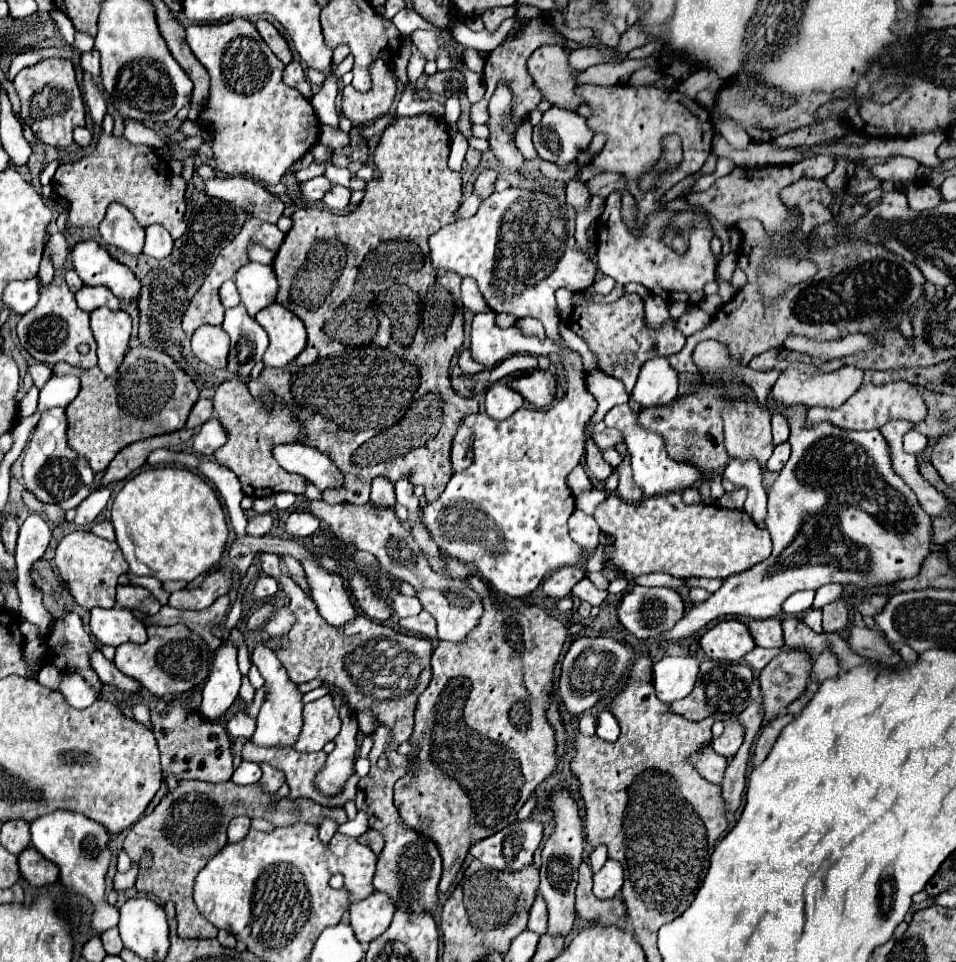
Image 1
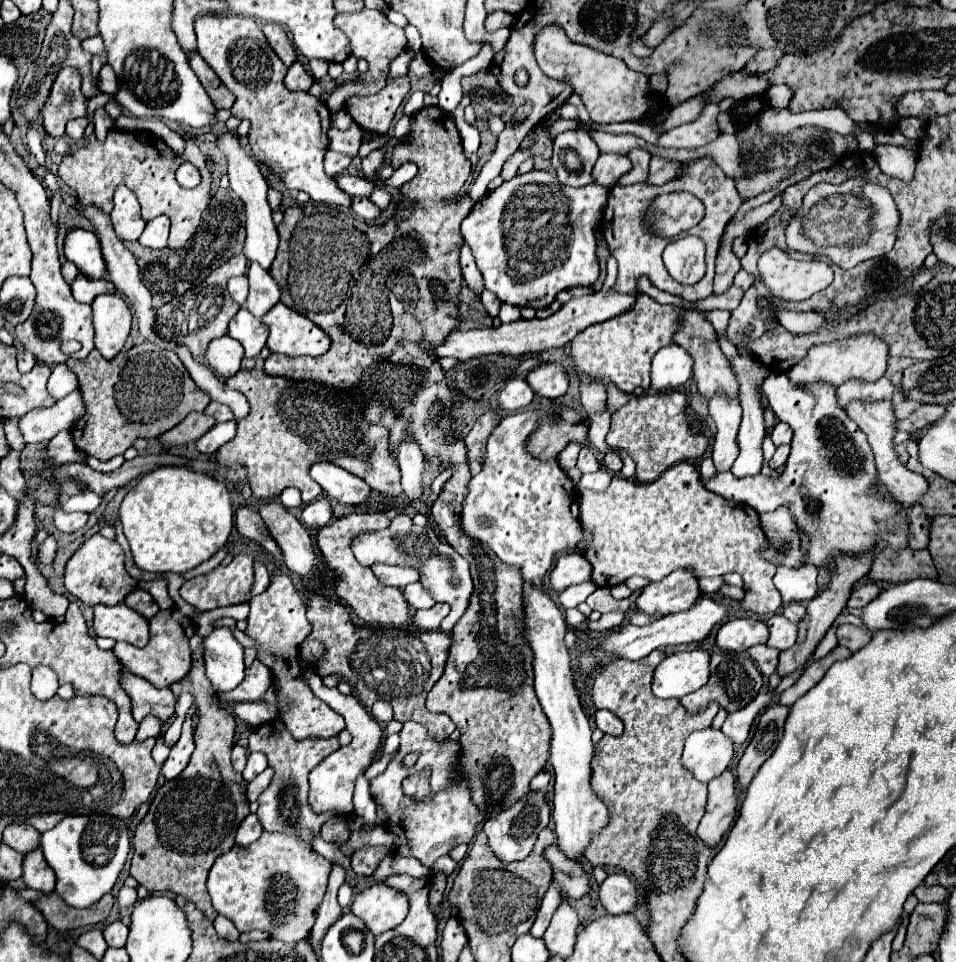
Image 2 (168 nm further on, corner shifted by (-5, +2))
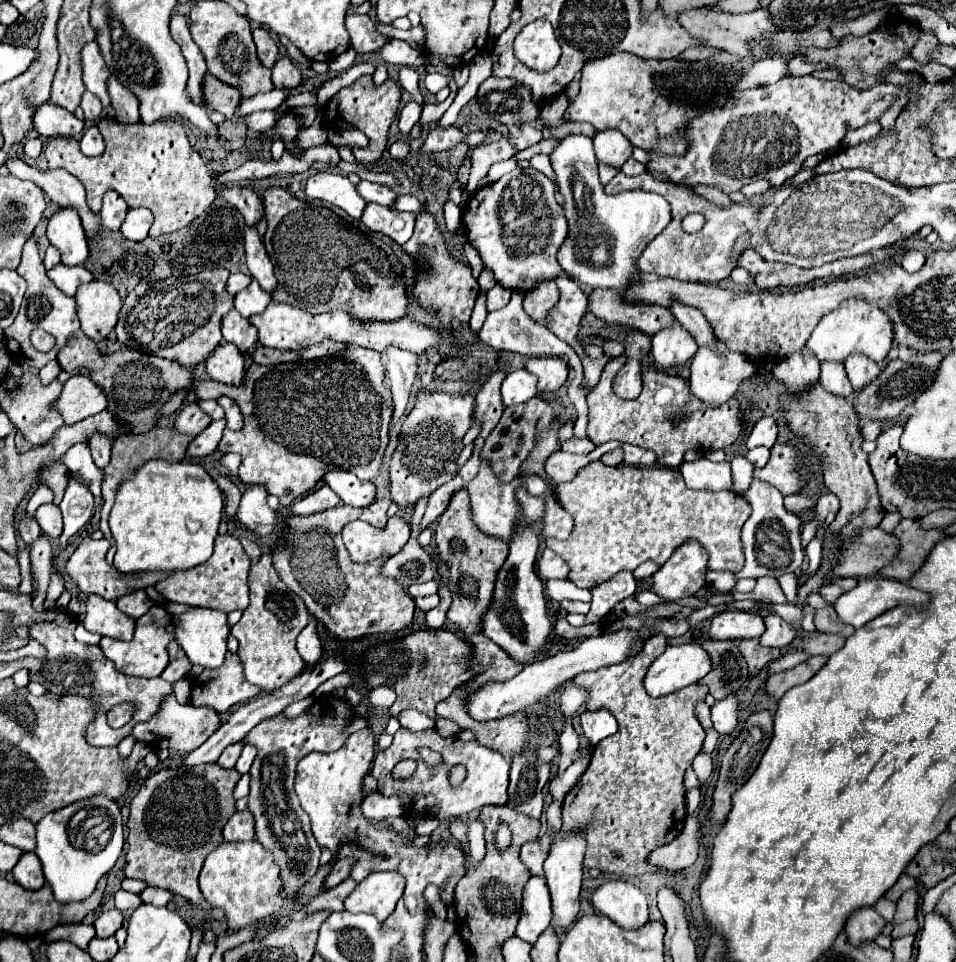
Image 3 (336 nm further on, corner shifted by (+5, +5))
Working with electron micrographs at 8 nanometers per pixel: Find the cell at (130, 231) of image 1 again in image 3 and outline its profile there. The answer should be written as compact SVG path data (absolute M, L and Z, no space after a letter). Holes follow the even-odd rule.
M106 191L104 199L102 199L102 209L100 209L100 221L104 229L110 231L118 231L124 217L126 217L128 205L126 201L120 197L120 193L116 191Z

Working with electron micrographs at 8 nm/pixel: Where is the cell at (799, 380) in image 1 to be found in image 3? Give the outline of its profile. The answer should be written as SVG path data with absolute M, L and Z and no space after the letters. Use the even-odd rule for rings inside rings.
M846 299L834 311L826 313L820 319L806 345L814 351L818 361L844 361L850 353L860 351L866 353L872 361L880 363L892 347L892 337L892 321L886 317L882 309L878 309L878 305L862 299Z

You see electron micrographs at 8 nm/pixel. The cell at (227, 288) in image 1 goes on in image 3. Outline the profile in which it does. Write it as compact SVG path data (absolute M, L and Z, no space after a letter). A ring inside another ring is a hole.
M232 273L230 279L228 279L228 283L226 283L226 289L228 289L232 295L236 295L236 293L242 291L246 285L250 285L250 281L252 281L250 275L244 275L244 273Z

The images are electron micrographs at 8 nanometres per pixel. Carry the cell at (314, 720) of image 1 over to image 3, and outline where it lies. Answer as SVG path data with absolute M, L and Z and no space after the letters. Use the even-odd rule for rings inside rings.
M264 553L258 563L250 565L248 587L250 605L242 613L242 619L230 629L230 633L240 643L238 657L244 665L246 679L262 687L262 691L276 691L304 671L306 663L296 651L296 637L306 627L310 613L304 601L280 581L278 573L272 567L272 557L268 553Z

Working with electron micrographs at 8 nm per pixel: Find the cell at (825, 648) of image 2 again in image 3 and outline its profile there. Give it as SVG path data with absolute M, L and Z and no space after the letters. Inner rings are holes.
M734 695L714 703L712 725L720 735L728 735L736 727L736 709L738 709L738 699Z

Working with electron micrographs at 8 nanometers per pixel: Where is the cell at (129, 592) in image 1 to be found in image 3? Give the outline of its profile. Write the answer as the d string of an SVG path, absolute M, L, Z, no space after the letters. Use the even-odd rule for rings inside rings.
M134 591L134 593L130 593L130 595L120 597L120 599L116 601L116 605L118 605L118 609L120 609L122 613L126 613L128 617L138 619L138 617L142 617L142 615L154 605L154 601L146 595L146 591Z

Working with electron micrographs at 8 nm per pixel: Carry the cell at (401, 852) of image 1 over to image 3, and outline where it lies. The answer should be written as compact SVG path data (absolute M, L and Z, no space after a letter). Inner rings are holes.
M400 727L394 733L394 741L388 749L378 749L372 775L378 779L378 791L382 795L396 795L404 803L412 803L412 813L422 813L428 815L432 805L440 805L438 813L434 815L440 821L448 821L460 815L466 815L470 811L478 811L486 805L506 805L508 801L508 773L510 773L510 759L506 759L502 753L488 749L480 745L478 741L462 741L458 737L442 737L436 729L426 729L426 731L410 731L406 727ZM428 747L436 751L442 761L434 767L428 767L420 755L420 749ZM404 759L414 759L416 761L416 771L410 777L410 781L394 781L392 779L392 769L396 763ZM454 765L464 765L466 767L466 777L460 783L460 787L450 785L450 769Z

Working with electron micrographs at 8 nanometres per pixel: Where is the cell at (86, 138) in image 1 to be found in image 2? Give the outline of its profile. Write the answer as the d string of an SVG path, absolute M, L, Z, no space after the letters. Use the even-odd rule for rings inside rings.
M78 118L78 120L70 120L66 124L66 134L74 140L80 140L84 136L84 130L88 126L88 118Z

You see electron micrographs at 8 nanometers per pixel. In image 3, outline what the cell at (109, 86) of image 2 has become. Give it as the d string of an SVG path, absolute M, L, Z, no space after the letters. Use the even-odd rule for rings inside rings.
M114 77L108 81L108 93L112 97L112 109L116 113L116 119L122 123L140 123L140 113L138 113L138 97L130 93L130 89L122 87Z

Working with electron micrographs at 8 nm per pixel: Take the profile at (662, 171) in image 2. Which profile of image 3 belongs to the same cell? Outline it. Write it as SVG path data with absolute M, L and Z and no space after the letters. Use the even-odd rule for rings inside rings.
M812 75L804 77L784 77L782 81L760 87L760 89L748 89L744 95L736 95L728 105L706 111L688 125L688 141L690 149L684 157L664 157L660 153L650 153L650 169L666 173L670 181L674 183L686 183L686 185L714 185L722 189L724 193L730 191L740 191L742 185L756 181L756 179L766 179L770 185L780 187L786 179L794 177L804 161L810 155L816 153L826 153L832 151L840 145L844 135L852 129L858 129L870 121L878 121L880 115L890 107L890 101L898 89L894 85L878 83L868 91L860 91L850 87L844 81L822 81Z

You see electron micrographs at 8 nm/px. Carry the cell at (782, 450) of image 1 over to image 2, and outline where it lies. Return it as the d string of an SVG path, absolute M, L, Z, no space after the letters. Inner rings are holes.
M788 444L778 446L778 448L776 448L776 452L774 452L774 456L772 456L772 460L768 462L768 466L770 466L772 470L782 468L782 466L786 464L786 460L788 460L788 454L790 454L790 446L788 446Z

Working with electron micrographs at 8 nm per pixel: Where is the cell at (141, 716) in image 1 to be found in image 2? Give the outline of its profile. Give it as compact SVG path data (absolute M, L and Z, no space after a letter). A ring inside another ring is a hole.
M160 734L160 736L156 738L154 750L152 750L152 758L154 758L158 764L164 764L164 760L168 758L168 752L170 752L170 746L164 742L164 734Z

